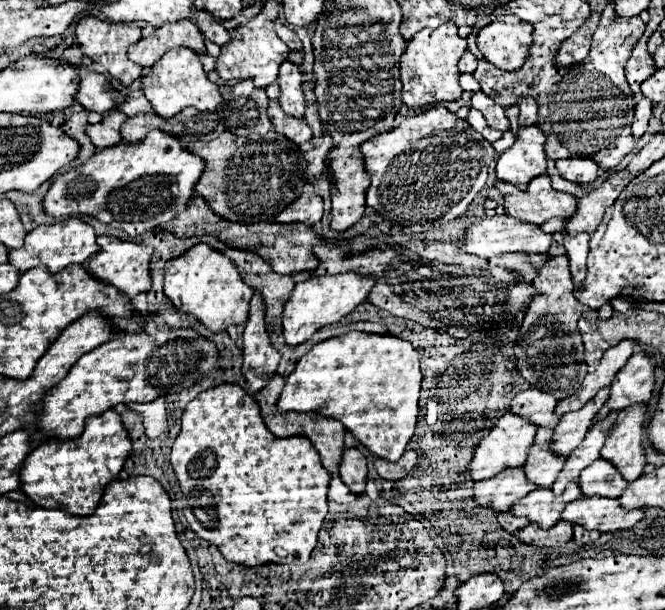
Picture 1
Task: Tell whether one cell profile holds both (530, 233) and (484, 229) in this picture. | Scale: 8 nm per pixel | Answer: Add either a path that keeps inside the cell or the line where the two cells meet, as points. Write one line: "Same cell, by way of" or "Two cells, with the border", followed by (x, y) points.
Same cell, by way of (502, 235)

